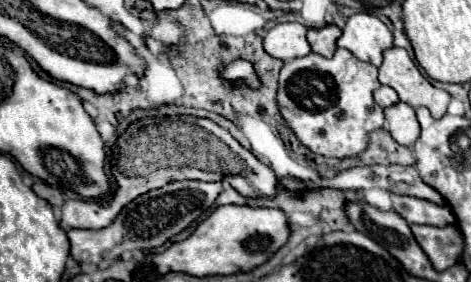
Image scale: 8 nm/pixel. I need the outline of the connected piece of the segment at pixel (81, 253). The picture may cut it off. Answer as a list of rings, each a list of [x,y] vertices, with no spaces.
[[[183,180],[183,182],[171,182],[159,190],[151,190],[143,196],[139,196],[135,202],[125,206],[121,214],[115,218],[115,222],[101,230],[67,230],[69,238],[69,254],[79,264],[91,262],[99,264],[105,258],[115,258],[125,250],[151,250],[163,246],[169,238],[183,232],[191,226],[201,214],[205,214],[215,198],[221,192],[221,182],[199,182],[199,180]]]

